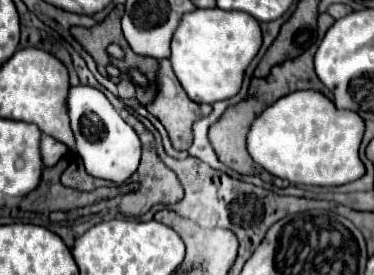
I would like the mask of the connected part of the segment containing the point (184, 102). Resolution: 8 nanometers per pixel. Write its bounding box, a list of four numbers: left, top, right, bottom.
[146,60,202,150]

